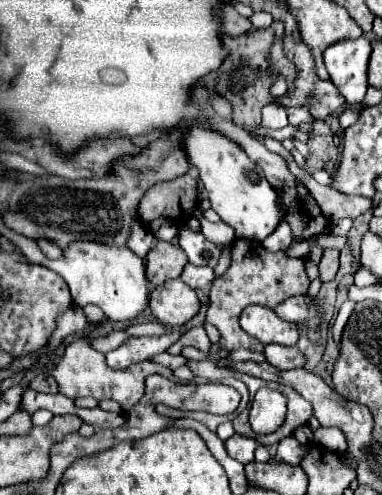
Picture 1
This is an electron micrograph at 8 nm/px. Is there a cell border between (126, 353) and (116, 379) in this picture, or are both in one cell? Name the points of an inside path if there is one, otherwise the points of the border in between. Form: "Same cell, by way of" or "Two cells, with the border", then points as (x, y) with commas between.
Two cells, with the border (105, 354), (107, 366), (109, 366), (109, 368), (112, 368), (113, 370), (128, 370), (131, 366), (137, 365), (139, 362), (152, 360)

